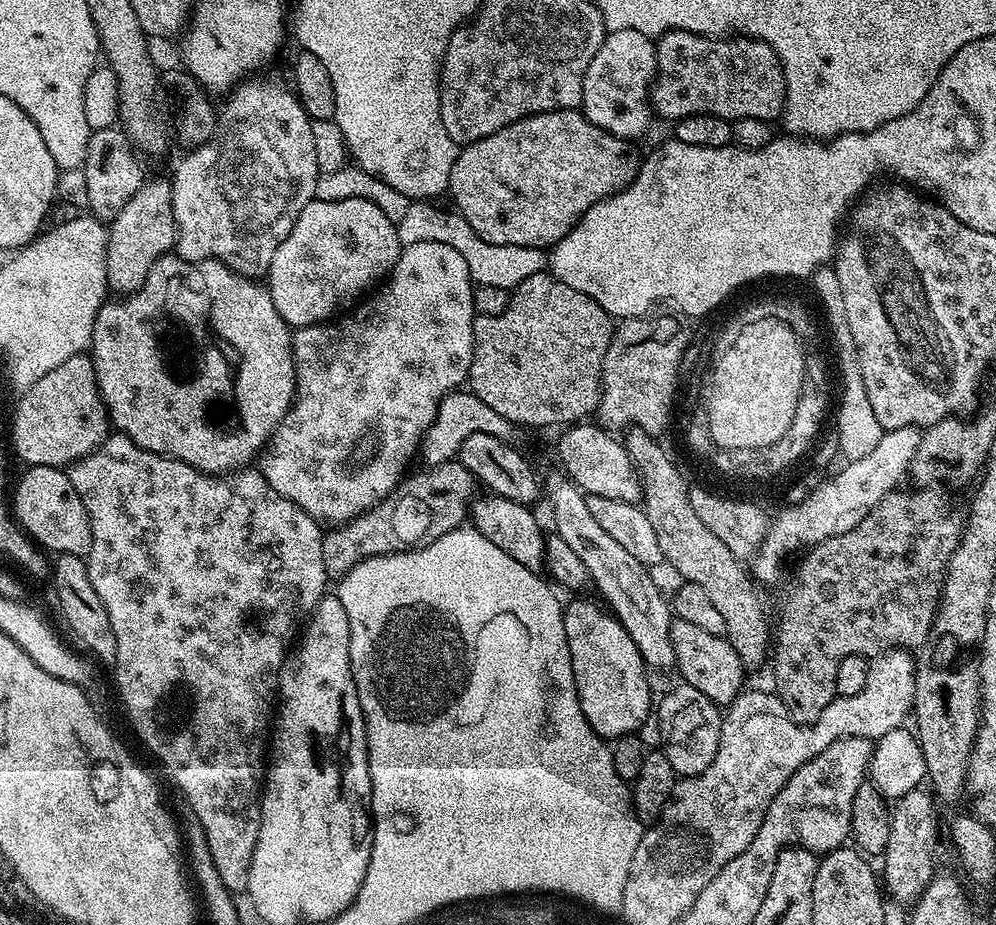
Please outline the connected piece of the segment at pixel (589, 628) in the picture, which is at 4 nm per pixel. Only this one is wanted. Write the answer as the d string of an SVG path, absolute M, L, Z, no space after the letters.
M572 600L563 605L564 629L566 642L570 646L570 658L574 670L574 686L578 690L578 702L582 706L582 714L586 714L586 722L605 741L612 742L621 736L639 733L647 722L654 708L652 688L648 685L649 669L644 663L638 646L634 646L634 638L620 625L620 621L612 615L603 603L592 600Z

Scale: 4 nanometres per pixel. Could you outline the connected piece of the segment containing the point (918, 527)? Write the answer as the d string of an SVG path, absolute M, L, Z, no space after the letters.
M924 486L916 490L920 492L903 492L903 490L891 492L889 496L882 498L882 502L878 506L874 506L874 510L870 510L870 514L866 514L866 518L862 518L862 522L858 522L858 526L854 526L854 530L846 530L846 534L826 538L821 544L807 549L806 555L808 557L801 562L800 569L796 572L796 585L793 586L792 593L789 594L788 601L784 604L784 613L780 616L780 625L777 628L775 625L774 651L770 656L772 676L776 679L774 691L786 706L788 715L797 720L798 723L812 724L820 717L822 710L826 710L826 706L830 706L830 702L836 699L834 678L838 674L838 662L842 662L842 658L850 658L851 656L875 658L881 652L893 648L916 650L923 645L932 633L932 623L936 617L936 609L940 607L940 591L944 589L944 575L954 550L960 544L960 536L964 532L964 521L966 519L965 513L961 509L959 512L954 505L947 504L935 492L936 490L935 487Z

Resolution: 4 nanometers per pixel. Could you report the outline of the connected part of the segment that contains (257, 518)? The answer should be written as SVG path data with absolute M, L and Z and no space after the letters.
M109 435L99 448L71 465L67 474L74 490L78 490L78 498L82 498L82 506L86 506L90 522L92 541L86 557L88 573L94 591L98 593L98 598L102 598L102 606L106 606L106 618L110 618L110 626L114 626L114 671L120 700L124 703L124 708L132 719L132 728L140 735L141 742L160 759L169 778L180 787L186 804L197 814L223 886L232 894L243 893L248 886L254 846L258 842L260 797L266 779L266 737L274 716L280 667L284 665L284 658L290 651L290 645L297 639L302 625L325 596L327 588L324 587L330 583L328 571L322 562L324 537L321 525L313 516L306 514L306 510L278 494L278 490L274 490L270 482L266 482L263 474L251 476L248 470L229 476L199 472L197 468L181 460L142 450L129 436Z

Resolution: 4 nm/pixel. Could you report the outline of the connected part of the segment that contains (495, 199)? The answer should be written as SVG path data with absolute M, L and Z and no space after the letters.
M564 108L561 112L540 112L537 116L524 116L515 120L513 124L507 124L502 130L490 134L481 140L475 140L473 144L463 145L456 153L456 161L450 170L450 182L447 195L452 196L455 211L474 228L482 240L498 246L530 246L531 248L551 249L558 241L569 232L580 219L590 211L597 202L606 196L618 194L623 188L628 188L634 182L642 163L641 157L636 157L636 152L629 141L618 138L598 126L594 126L584 117L583 111Z

